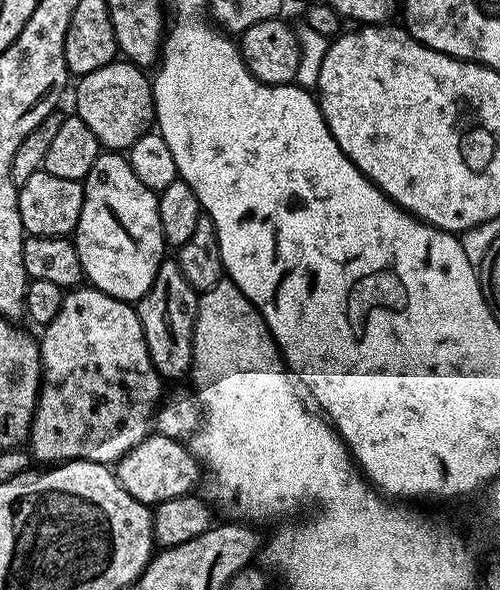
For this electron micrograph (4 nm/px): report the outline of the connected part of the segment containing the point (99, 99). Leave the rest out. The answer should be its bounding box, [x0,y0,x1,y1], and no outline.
[75,61,154,153]

